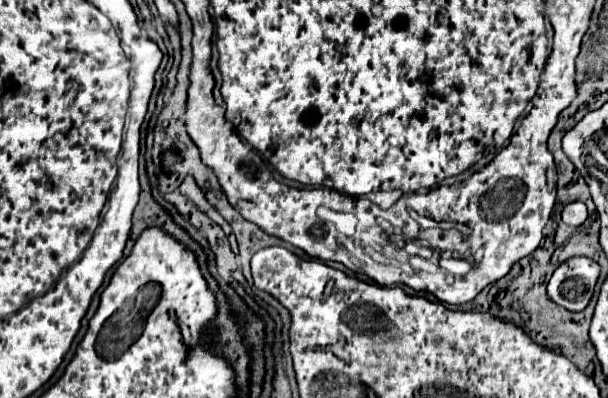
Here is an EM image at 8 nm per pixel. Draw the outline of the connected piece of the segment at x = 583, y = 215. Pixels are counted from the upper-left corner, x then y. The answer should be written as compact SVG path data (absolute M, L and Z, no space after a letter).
M570 202L562 210L562 220L568 226L580 226L586 218L588 218L588 212L586 212L586 204L584 202Z

